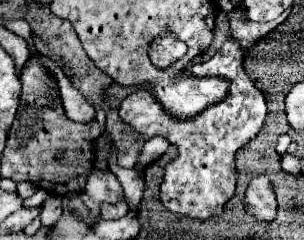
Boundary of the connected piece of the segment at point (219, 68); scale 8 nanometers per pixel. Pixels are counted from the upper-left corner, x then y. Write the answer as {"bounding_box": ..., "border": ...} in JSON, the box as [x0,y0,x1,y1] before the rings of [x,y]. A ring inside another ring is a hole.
{"bounding_box":[120,41,266,219],"border":[[[234,41],[222,45],[222,49],[206,63],[196,63],[190,67],[188,75],[192,77],[222,77],[230,83],[228,95],[190,119],[180,121],[170,117],[156,95],[148,89],[130,93],[120,105],[120,117],[124,123],[132,125],[146,139],[154,135],[166,137],[170,143],[178,145],[178,157],[164,167],[164,181],[160,189],[160,201],[166,209],[196,217],[210,219],[222,213],[224,203],[234,195],[236,175],[234,175],[234,153],[244,147],[250,139],[258,135],[266,119],[266,101],[264,95],[254,87],[252,79],[246,75],[242,65],[242,51]]]}

